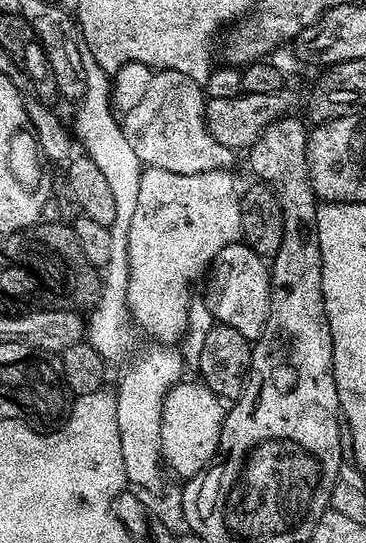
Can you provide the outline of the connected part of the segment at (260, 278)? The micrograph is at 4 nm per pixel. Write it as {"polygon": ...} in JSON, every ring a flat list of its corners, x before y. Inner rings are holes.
{"polygon":[[242,241,227,245,217,254,211,275,206,302,213,320,230,329,238,329,238,333,249,341,259,339,270,313,270,267,265,256,254,253,254,249]]}

